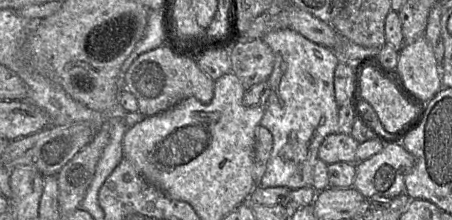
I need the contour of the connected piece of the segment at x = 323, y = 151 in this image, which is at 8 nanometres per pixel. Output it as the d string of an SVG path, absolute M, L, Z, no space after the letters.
M335 133L328 135L318 150L318 158L327 165L346 162L357 163L356 151L359 143L352 135Z

